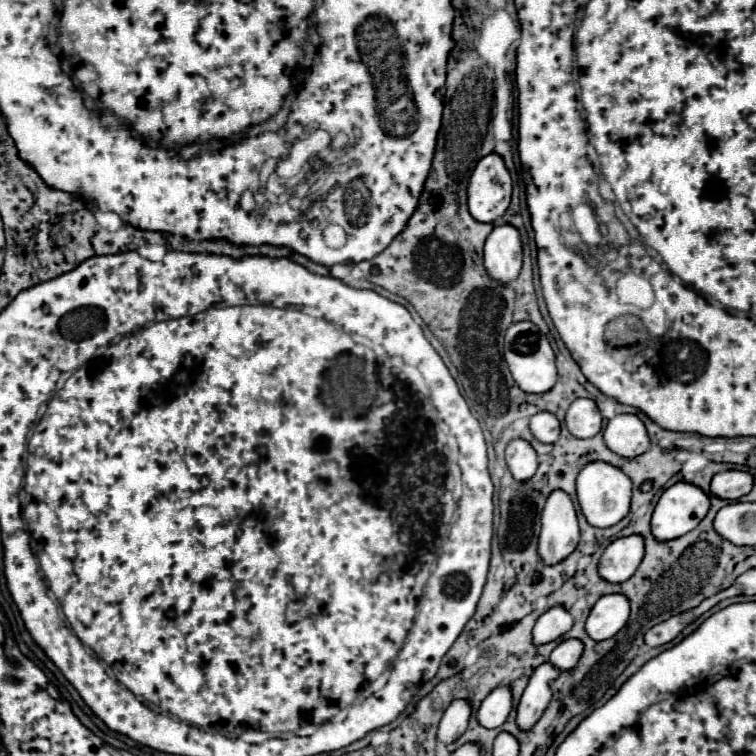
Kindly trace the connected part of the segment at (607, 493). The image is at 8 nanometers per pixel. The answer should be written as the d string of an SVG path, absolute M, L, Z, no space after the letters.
M589 462L577 476L577 500L583 516L591 526L609 528L617 524L629 512L631 502L631 480L615 466L607 462Z

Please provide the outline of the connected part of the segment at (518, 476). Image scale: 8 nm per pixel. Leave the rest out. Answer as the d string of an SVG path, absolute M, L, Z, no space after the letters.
M515 438L509 442L505 450L505 460L515 480L529 480L539 464L535 448L523 438Z

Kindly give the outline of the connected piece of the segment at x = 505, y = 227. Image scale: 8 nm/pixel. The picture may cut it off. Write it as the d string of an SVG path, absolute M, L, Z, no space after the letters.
M507 222L495 224L485 242L485 268L491 278L509 284L521 270L523 244L519 230Z

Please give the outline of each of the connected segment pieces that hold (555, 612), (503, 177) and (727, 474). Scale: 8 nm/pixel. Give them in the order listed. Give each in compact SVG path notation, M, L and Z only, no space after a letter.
M553 606L545 614L539 616L535 628L533 628L533 642L535 644L545 644L551 640L557 640L563 636L571 626L575 624L575 618L565 606Z
M499 154L481 158L469 178L469 212L479 222L495 222L511 202L513 182Z
M725 470L713 476L711 494L727 500L737 500L753 490L753 476L745 470Z

